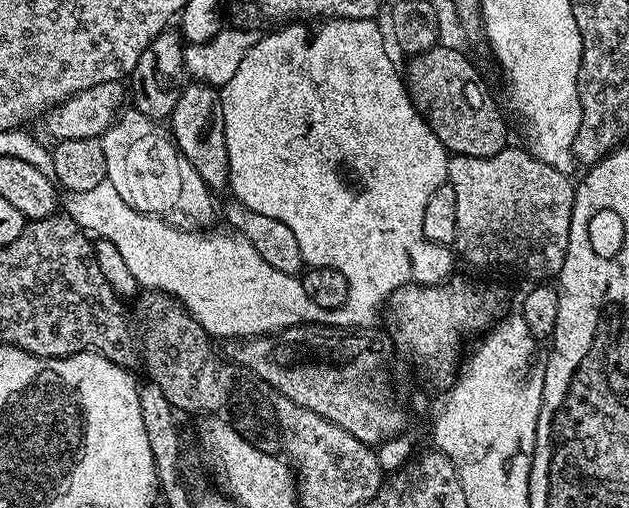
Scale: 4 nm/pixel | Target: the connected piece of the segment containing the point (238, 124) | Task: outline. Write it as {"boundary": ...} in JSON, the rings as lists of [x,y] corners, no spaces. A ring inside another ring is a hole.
{"boundary":[[[338,18],[325,21],[324,27],[317,34],[311,34],[304,26],[296,26],[300,24],[288,24],[285,25],[288,26],[285,30],[276,30],[265,38],[263,35],[256,41],[254,48],[246,52],[246,57],[242,59],[242,64],[238,64],[233,78],[222,87],[220,96],[224,109],[226,152],[230,156],[228,185],[231,197],[255,212],[272,216],[296,230],[302,256],[309,267],[334,268],[346,276],[349,296],[344,305],[344,317],[352,328],[367,327],[371,323],[368,321],[375,316],[376,309],[383,302],[385,305],[400,287],[415,283],[416,273],[431,271],[434,266],[432,258],[442,252],[439,245],[428,244],[429,241],[423,234],[423,217],[430,196],[448,181],[450,152],[441,144],[438,136],[434,136],[428,121],[421,118],[412,105],[405,79],[396,75],[396,66],[392,63],[391,56],[384,54],[384,34],[378,23],[379,21],[370,18]]]}

